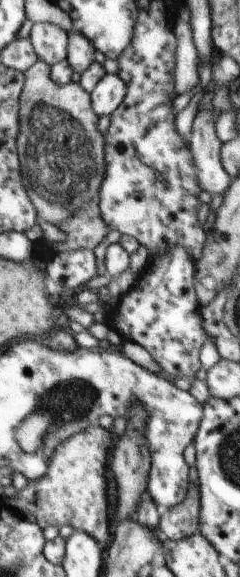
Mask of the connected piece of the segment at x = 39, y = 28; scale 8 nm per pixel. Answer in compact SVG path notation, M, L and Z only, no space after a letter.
M46 22L34 23L29 39L38 59L48 66L64 61L68 55L68 35L58 25Z

